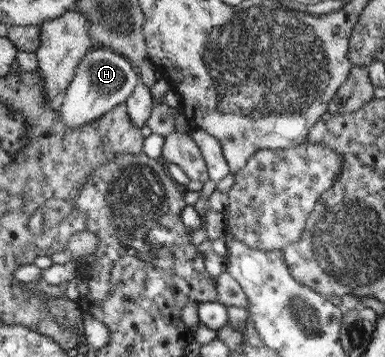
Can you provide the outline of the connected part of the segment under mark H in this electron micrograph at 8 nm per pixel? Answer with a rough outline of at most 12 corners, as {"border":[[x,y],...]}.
{"border":[[95,46],[58,110],[76,129],[126,102],[139,73]]}

